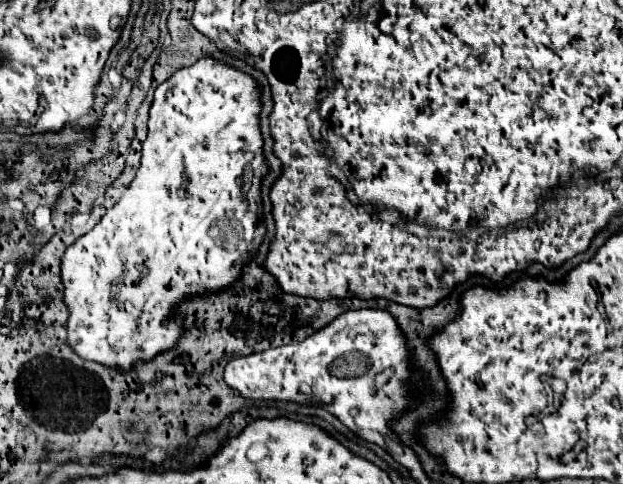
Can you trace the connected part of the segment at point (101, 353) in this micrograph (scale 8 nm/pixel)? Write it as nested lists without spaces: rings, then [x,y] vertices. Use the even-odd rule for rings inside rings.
[[[203,57],[187,69],[179,69],[173,77],[169,77],[167,81],[163,81],[155,89],[155,99],[153,99],[153,105],[149,111],[149,133],[143,143],[141,167],[139,167],[135,179],[131,181],[131,185],[127,187],[123,197],[103,215],[103,219],[95,225],[95,229],[89,231],[87,235],[79,237],[65,251],[65,255],[61,259],[61,277],[63,277],[63,285],[65,285],[65,305],[69,307],[67,341],[69,341],[69,345],[73,345],[77,355],[81,355],[85,359],[99,361],[99,363],[109,365],[111,369],[117,369],[117,371],[129,371],[135,361],[149,361],[157,353],[171,349],[177,343],[177,337],[181,335],[181,317],[163,315],[163,303],[169,305],[173,311],[173,309],[177,309],[177,305],[185,297],[189,297],[193,293],[203,293],[205,289],[211,289],[211,291],[225,289],[229,283],[233,283],[239,277],[245,261],[249,261],[255,255],[259,243],[265,237],[265,227],[259,221],[259,209],[261,209],[259,185],[261,185],[261,177],[267,173],[267,163],[263,157],[263,139],[261,139],[261,131],[259,131],[259,109],[261,109],[259,95],[261,93],[257,89],[255,79],[251,79],[249,75],[245,75],[225,63],[219,63],[211,57]]]

